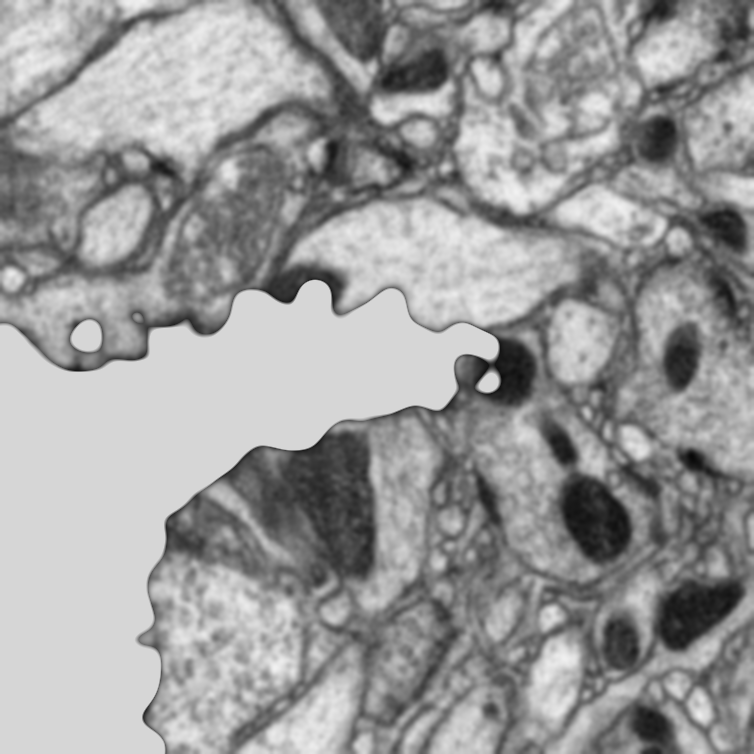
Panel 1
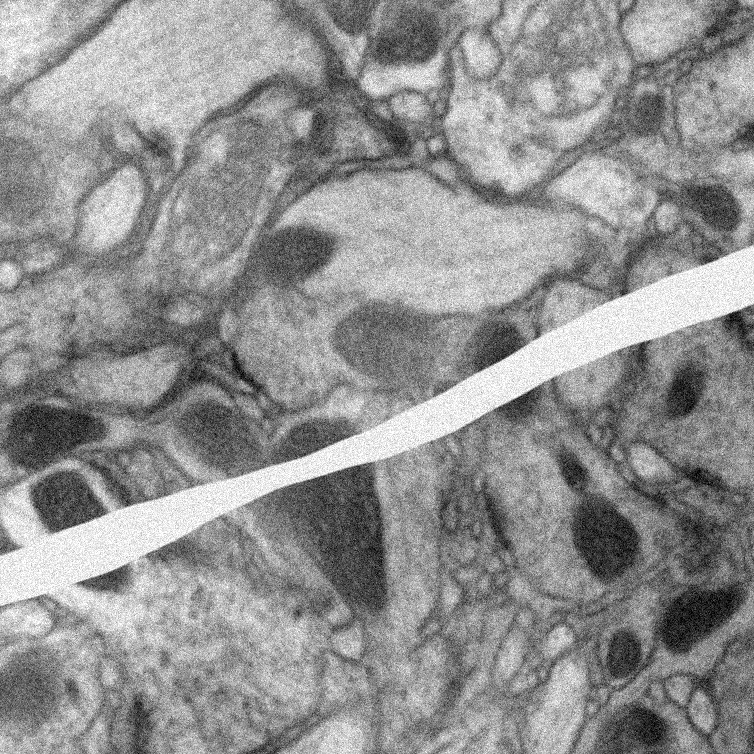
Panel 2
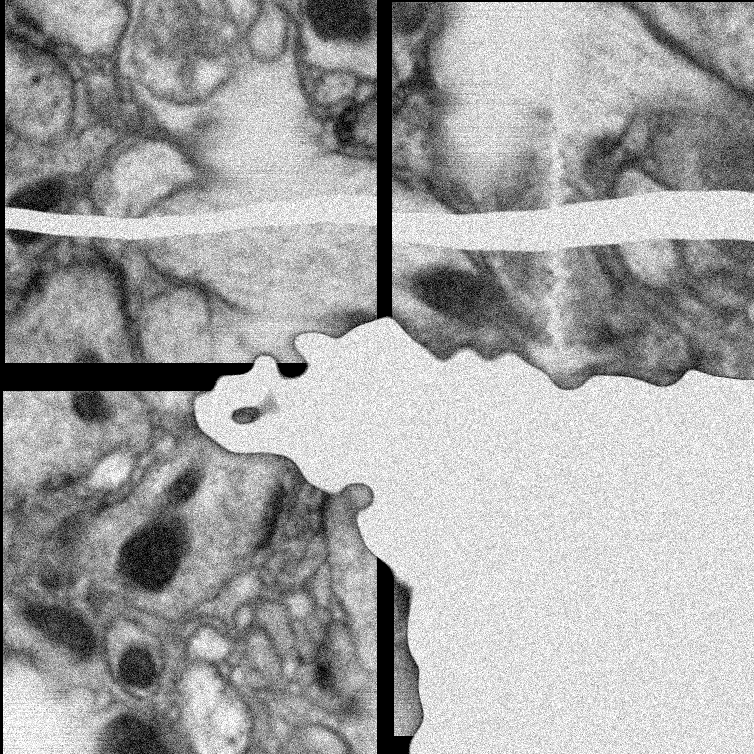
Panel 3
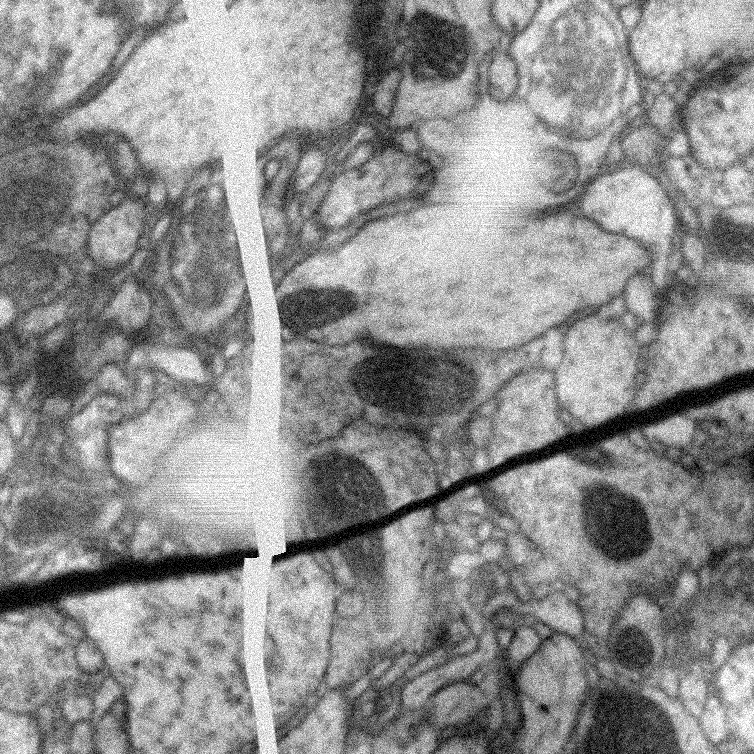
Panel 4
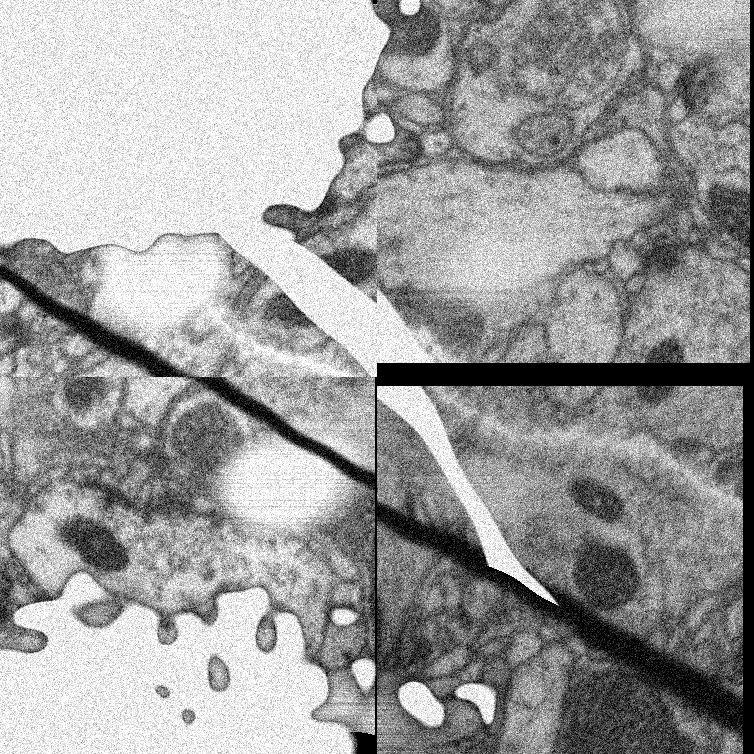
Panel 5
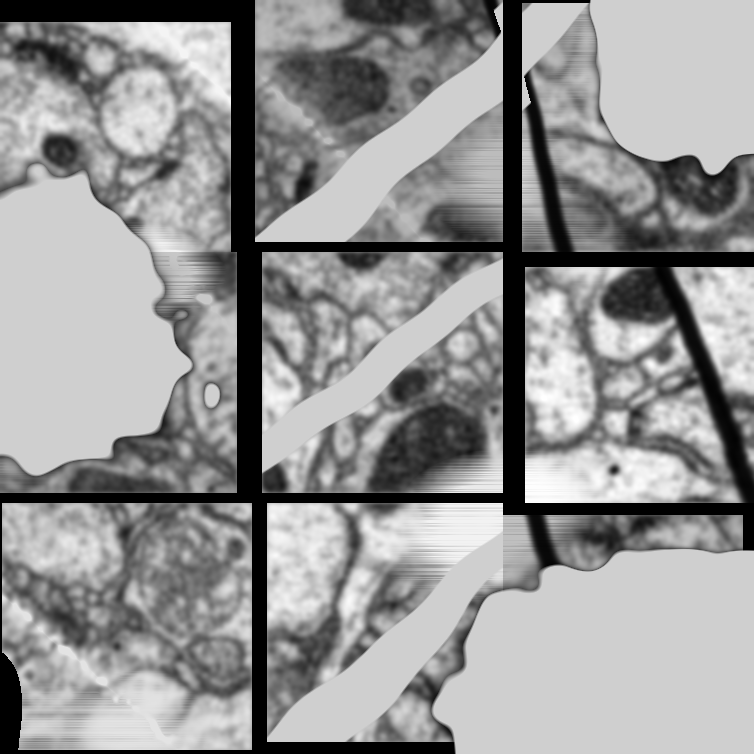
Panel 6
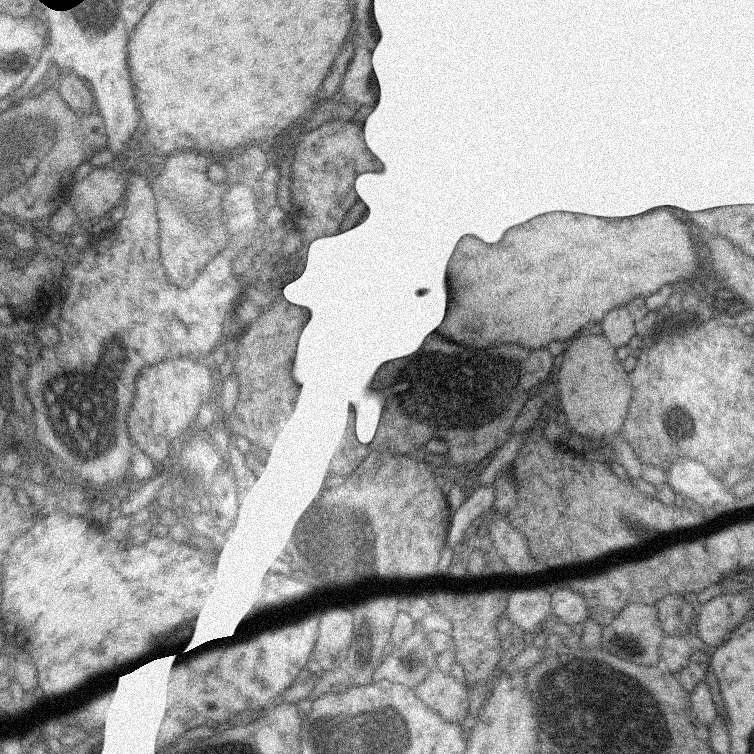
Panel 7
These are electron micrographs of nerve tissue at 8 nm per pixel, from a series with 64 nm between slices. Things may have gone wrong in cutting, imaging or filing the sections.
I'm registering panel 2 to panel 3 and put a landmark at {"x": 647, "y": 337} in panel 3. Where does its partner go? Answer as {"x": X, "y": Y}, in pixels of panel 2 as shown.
{"x": 114, "y": 298}

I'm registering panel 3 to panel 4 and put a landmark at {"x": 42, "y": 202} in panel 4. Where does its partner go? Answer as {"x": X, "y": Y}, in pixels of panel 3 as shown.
{"x": 726, "y": 170}

